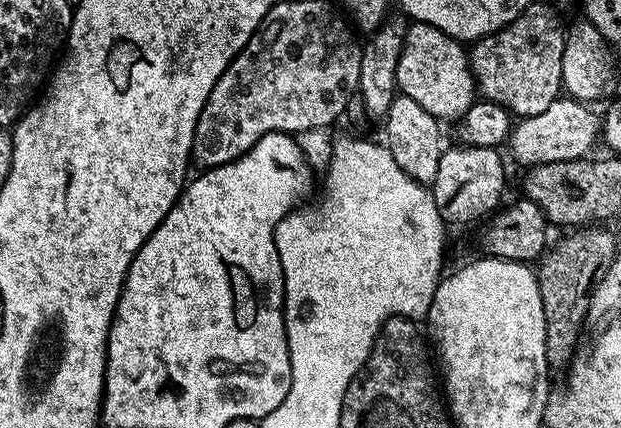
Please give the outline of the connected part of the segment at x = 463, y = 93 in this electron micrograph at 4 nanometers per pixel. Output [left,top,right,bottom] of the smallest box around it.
[397,22,479,120]

